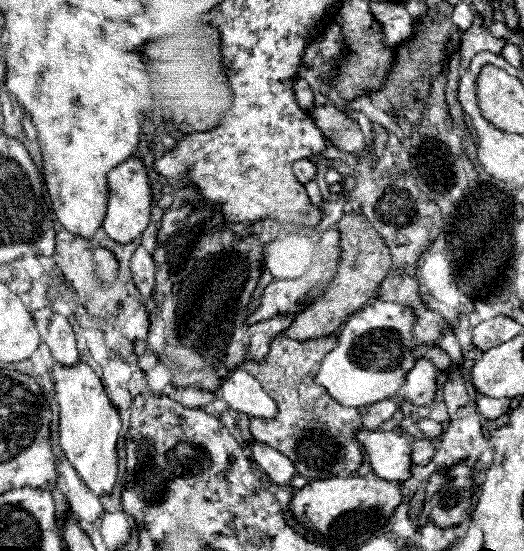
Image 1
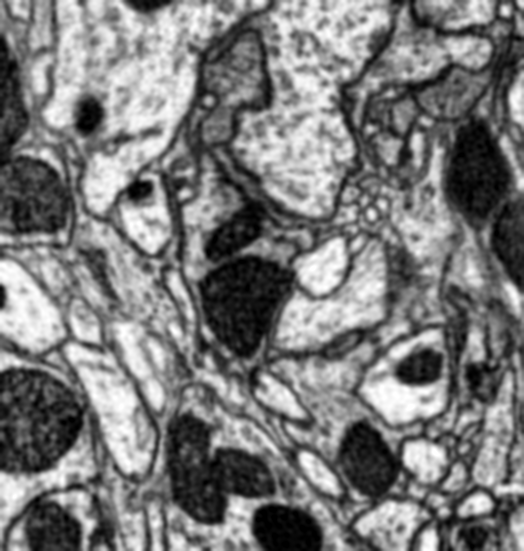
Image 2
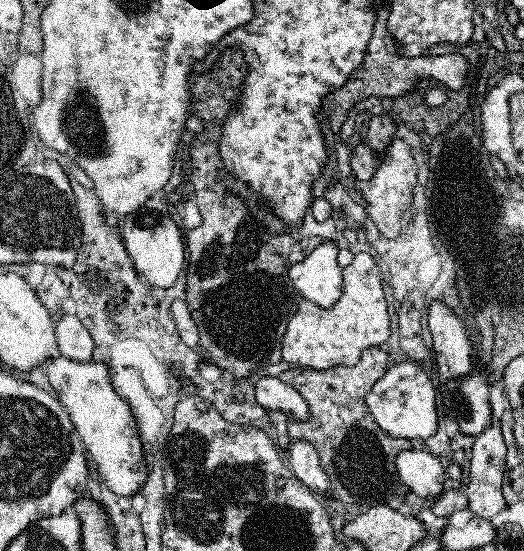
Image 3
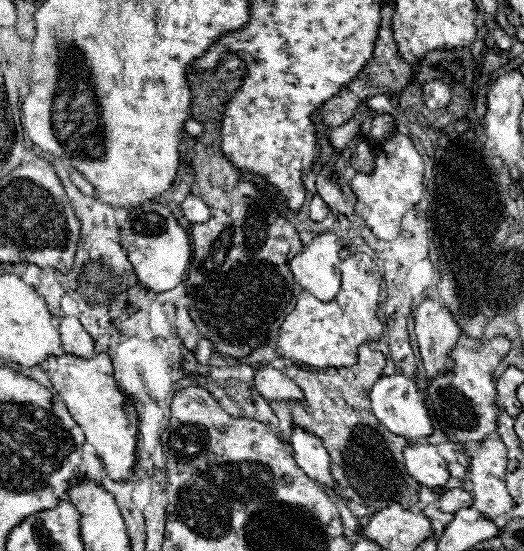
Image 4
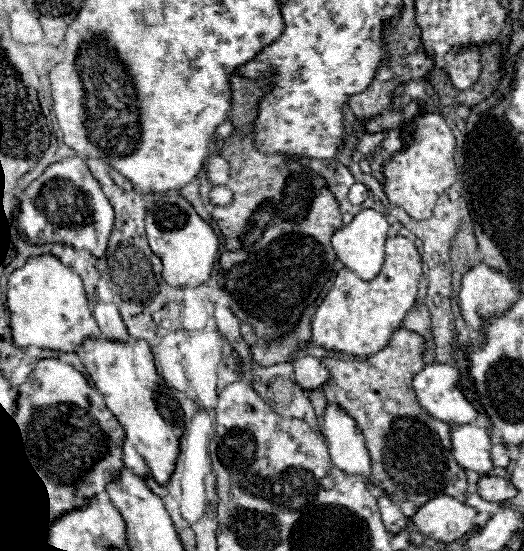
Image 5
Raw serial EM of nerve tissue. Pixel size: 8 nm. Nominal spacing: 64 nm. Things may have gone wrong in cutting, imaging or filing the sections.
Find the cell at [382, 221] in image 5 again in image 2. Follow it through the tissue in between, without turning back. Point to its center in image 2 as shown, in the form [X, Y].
[321, 267]

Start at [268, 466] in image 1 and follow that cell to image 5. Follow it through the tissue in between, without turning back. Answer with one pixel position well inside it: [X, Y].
[347, 448]

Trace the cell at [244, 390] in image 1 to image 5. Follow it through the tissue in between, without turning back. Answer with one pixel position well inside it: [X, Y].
[310, 374]

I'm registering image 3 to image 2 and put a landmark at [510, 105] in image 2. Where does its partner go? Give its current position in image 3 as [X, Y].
[491, 126]

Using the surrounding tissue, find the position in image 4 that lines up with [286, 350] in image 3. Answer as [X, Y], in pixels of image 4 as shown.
[289, 348]

